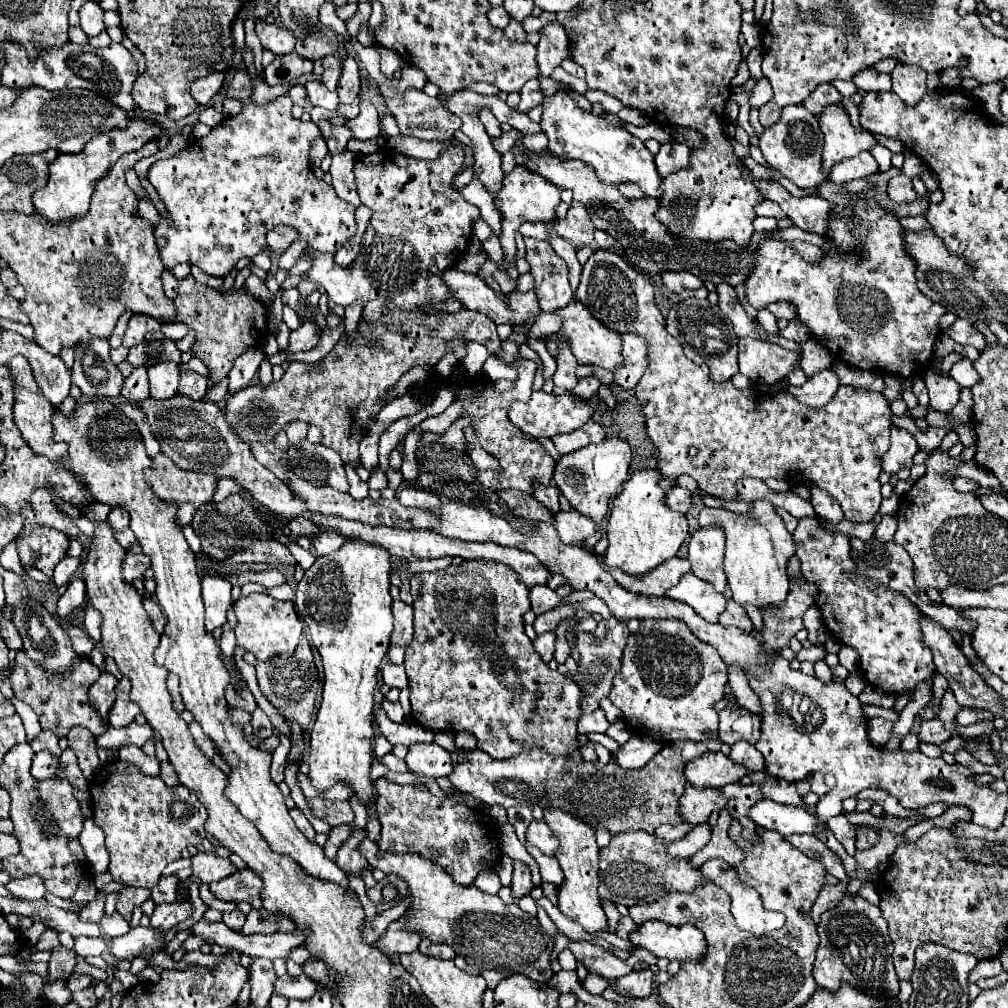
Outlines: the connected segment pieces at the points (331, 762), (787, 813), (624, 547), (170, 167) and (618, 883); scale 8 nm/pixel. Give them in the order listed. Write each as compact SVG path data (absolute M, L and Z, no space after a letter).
M346 539L344 545L328 555L316 557L316 563L304 573L304 579L298 583L294 603L298 607L300 617L310 629L312 641L322 655L326 683L322 691L322 703L316 717L316 723L310 731L310 781L314 789L326 791L336 783L348 783L354 797L370 809L372 805L372 789L370 767L372 767L372 739L374 739L374 689L378 685L378 667L384 661L390 645L392 633L392 597L390 597L390 555L386 549L372 545L362 539Z
M760 799L752 809L748 809L748 817L756 827L776 831L780 835L792 833L818 833L822 827L816 827L816 817L812 817L802 807L782 805L772 799Z
M640 469L624 481L624 489L614 497L608 519L610 545L604 553L608 567L618 567L630 575L644 575L660 563L672 559L688 537L686 515L672 511L666 505L666 495L670 489L662 489L658 485L660 479L662 475L658 469Z
M246 91L246 109L242 113L224 119L218 127L212 129L208 137L196 139L188 149L170 159L156 161L150 167L148 181L170 213L170 219L161 218L160 223L154 227L156 245L166 269L176 267L178 263L190 263L212 277L226 277L242 257L252 259L258 253L268 251L266 233L270 229L276 225L292 225L298 229L300 237L308 241L308 249L288 271L288 275L300 275L310 269L310 259L306 253L322 251L334 255L340 245L344 245L344 241L356 233L356 207L342 201L334 187L316 179L312 173L308 151L312 141L320 135L318 125L292 119L290 111L292 101L286 95L280 95L264 107L258 107L250 101L250 93Z
M624 831L620 835L614 835L614 839L600 849L600 887L598 887L598 895L604 901L612 901L616 905L626 905L632 907L636 903L650 903L656 901L658 897L664 897L666 893L672 891L694 891L698 885L704 885L706 879L702 877L700 869L694 869L688 861L680 861L680 859L672 859L666 853L666 845L658 843L654 835L648 835L644 831Z

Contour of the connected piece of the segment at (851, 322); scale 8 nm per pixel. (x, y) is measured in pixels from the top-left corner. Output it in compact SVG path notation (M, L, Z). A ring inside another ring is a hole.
M856 195L858 201L854 201L852 209L850 207L836 207L834 209L834 219L830 221L830 233L828 233L828 239L832 239L840 249L846 249L848 255L846 257L840 257L836 253L826 253L826 257L820 261L820 265L808 265L802 261L802 257L792 249L788 247L784 241L774 241L774 239L766 239L766 241L760 241L758 245L758 261L756 261L756 269L750 273L750 277L746 279L746 297L750 301L752 307L766 307L768 303L774 303L774 301L788 301L794 305L796 309L796 317L810 329L810 333L814 335L814 339L824 345L836 359L848 363L848 365L854 365L858 369L864 369L864 371L876 371L876 373L884 373L884 375L896 375L896 377L902 377L902 379L910 379L910 377L920 377L928 367L930 367L930 361L932 361L932 347L940 335L938 331L938 319L946 313L944 305L938 305L934 301L930 301L924 293L918 291L916 287L916 277L914 277L914 271L916 271L916 263L914 259L904 251L904 229L898 221L898 217L890 215L888 211L884 211L882 207L878 207L870 197L864 197L864 195ZM850 245L858 245L860 249L864 249L864 257L858 259L854 253L850 253Z

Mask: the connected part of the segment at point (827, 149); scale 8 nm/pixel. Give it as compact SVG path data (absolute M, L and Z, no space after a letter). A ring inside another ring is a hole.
M828 105L820 115L820 129L824 133L824 151L822 151L822 171L830 177L832 165L842 159L856 157L862 151L870 151L876 145L876 139L868 131L858 131L852 127L850 117L844 109Z

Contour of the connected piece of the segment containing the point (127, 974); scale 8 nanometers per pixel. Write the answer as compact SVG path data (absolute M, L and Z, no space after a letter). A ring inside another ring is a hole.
M115 968L113 970L113 975L122 983L126 990L130 990L139 983L137 976L132 974L130 971L123 971Z

